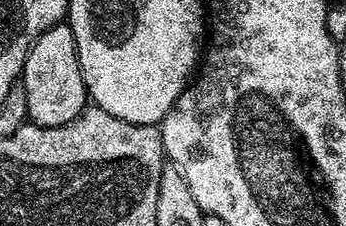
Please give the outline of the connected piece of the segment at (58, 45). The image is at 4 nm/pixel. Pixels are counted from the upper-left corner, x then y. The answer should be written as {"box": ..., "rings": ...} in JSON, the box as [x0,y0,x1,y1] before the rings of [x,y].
{"box":[21,23,89,127],"rings":[[[60,23],[49,27],[31,45],[23,64],[21,78],[25,95],[29,99],[28,118],[41,127],[61,127],[77,119],[88,108],[89,98],[85,79],[81,75],[81,63],[77,55],[77,39],[73,39],[70,25]]]}

